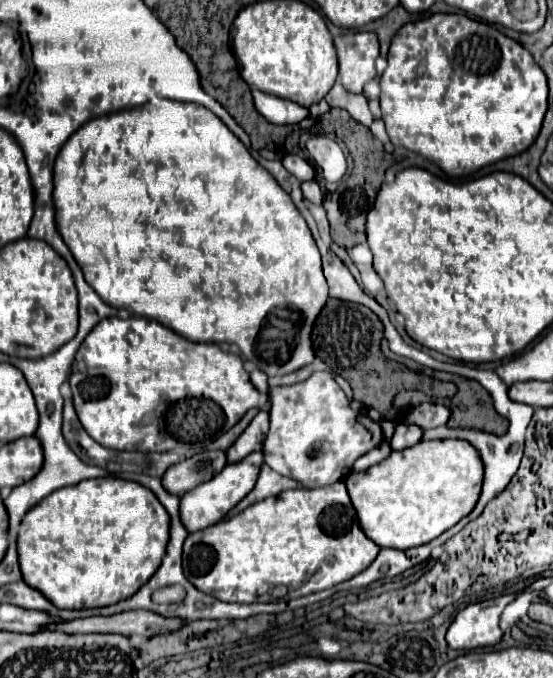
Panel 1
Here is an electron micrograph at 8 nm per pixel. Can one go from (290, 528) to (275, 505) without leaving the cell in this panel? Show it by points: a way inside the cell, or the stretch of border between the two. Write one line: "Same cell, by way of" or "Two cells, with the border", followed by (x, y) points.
Same cell, by way of (282, 517)

